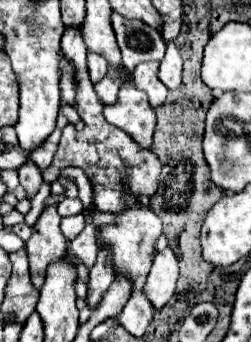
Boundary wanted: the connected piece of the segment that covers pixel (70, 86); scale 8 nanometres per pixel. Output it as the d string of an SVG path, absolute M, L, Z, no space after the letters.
M62 58L62 80L60 80L60 90L62 90L62 100L66 102L74 102L76 96L76 86L74 86L74 68L72 64Z

